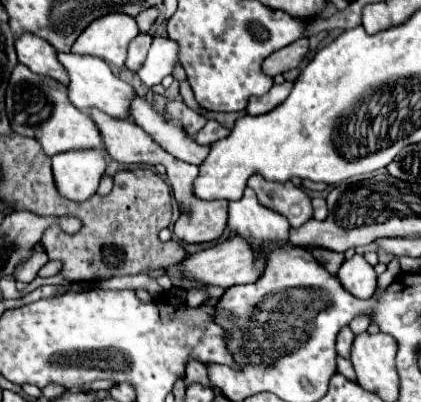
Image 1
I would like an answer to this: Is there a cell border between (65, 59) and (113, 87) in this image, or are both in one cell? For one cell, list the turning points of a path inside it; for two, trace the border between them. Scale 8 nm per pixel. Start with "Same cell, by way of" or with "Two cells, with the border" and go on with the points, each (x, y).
Same cell, by way of (109, 83)

